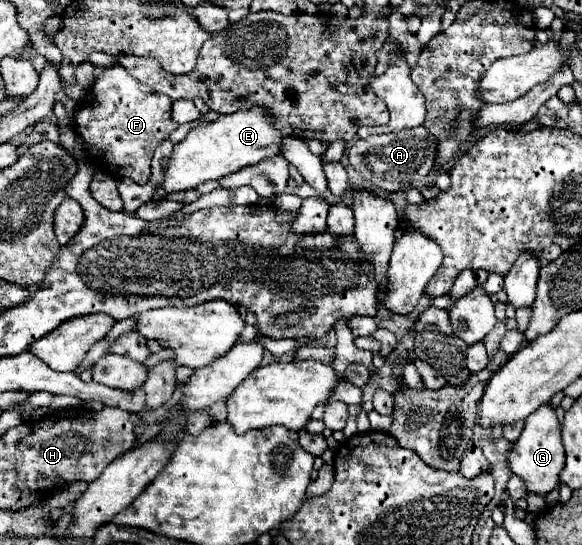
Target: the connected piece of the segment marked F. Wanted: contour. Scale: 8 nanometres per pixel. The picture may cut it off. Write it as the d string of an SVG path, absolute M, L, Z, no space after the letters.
M122 65L104 69L88 91L76 115L76 131L86 143L88 159L102 171L130 177L144 185L150 179L150 161L156 147L178 127L170 117L172 99L136 81Z

